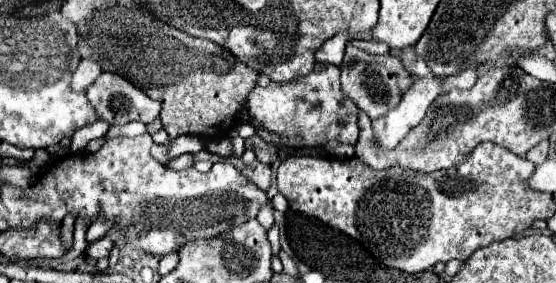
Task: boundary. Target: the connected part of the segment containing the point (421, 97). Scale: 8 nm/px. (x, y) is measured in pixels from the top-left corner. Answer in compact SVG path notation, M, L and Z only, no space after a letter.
M438 75L414 77L400 103L380 119L372 121L378 143L384 149L396 147L406 137L406 133L422 121L426 109L440 95L442 87L444 79Z

